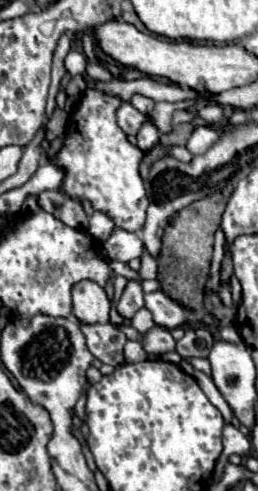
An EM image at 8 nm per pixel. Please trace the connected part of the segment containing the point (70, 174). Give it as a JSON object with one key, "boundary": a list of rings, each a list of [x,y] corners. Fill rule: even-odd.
{"boundary":[[[87,87],[71,113],[69,133],[65,135],[63,147],[53,157],[53,163],[63,169],[63,181],[59,191],[73,201],[89,201],[99,213],[113,219],[115,227],[125,231],[137,231],[145,225],[145,211],[149,199],[139,175],[139,163],[143,151],[131,145],[123,129],[117,125],[115,111],[123,103],[121,97],[109,95]]]}

